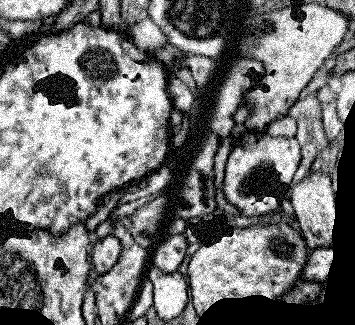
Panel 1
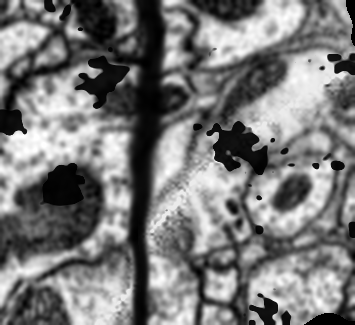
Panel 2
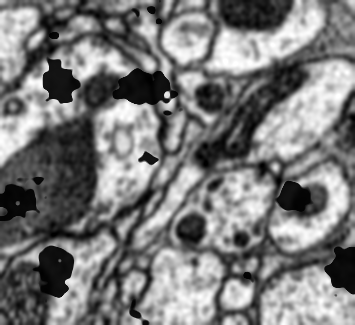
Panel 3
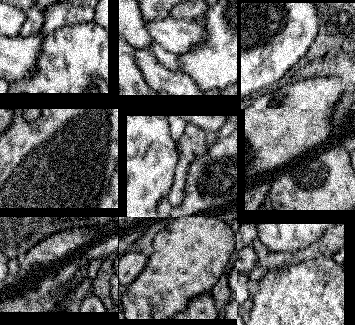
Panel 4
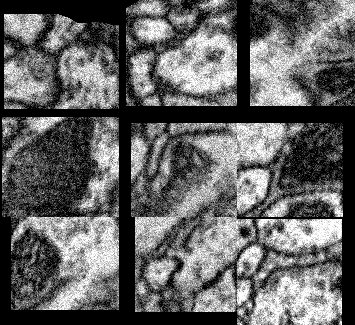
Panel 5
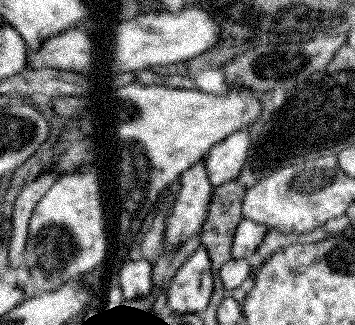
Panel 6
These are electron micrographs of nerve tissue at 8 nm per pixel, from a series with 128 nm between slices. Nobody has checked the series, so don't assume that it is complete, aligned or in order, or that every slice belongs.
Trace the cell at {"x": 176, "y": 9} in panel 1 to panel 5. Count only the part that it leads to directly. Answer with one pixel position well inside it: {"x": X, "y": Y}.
{"x": 148, "y": 30}

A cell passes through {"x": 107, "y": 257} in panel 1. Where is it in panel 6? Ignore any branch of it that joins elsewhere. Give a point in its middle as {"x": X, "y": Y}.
{"x": 136, "y": 277}

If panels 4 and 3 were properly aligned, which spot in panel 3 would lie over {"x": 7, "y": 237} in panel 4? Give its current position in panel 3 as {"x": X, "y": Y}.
{"x": 0, "y": 234}

